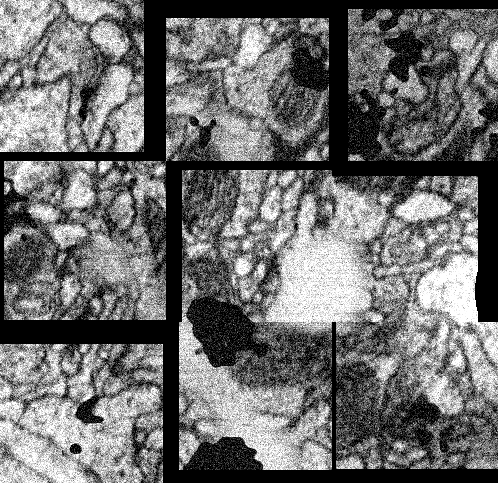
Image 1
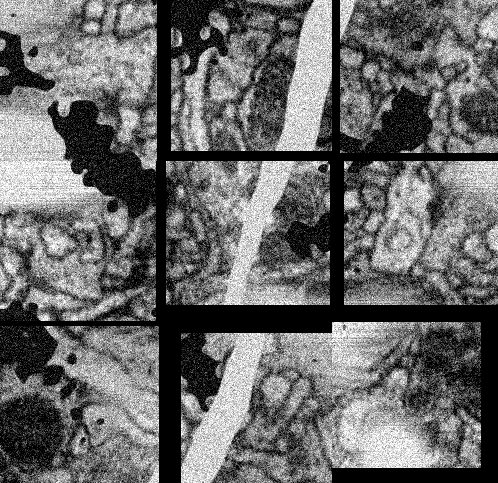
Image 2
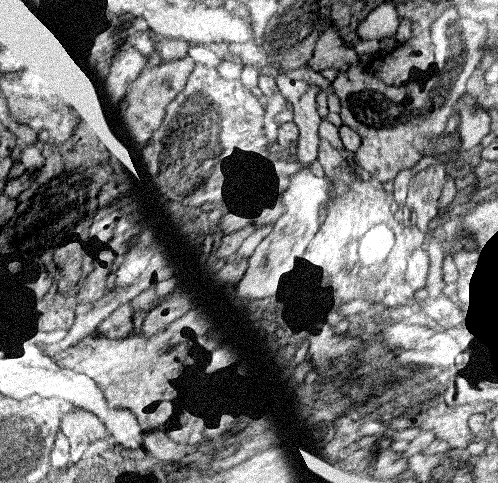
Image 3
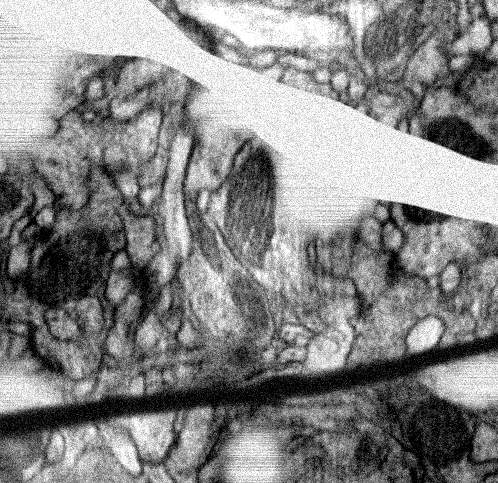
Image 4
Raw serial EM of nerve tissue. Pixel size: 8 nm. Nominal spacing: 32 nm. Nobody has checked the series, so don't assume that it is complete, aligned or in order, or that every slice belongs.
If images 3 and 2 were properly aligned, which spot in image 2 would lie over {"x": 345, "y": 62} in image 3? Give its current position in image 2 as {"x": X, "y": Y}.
{"x": 463, "y": 60}

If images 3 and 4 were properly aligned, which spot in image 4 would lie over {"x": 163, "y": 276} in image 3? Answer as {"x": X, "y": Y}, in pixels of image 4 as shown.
{"x": 167, "y": 360}

